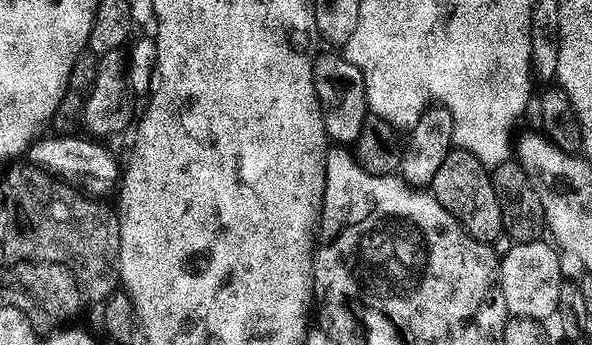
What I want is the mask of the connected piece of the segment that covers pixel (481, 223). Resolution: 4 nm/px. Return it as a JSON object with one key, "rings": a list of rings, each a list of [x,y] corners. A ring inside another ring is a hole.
{"rings":[[[453,149],[438,165],[430,184],[430,194],[474,237],[479,243],[491,245],[503,232],[502,209],[498,205],[498,197],[494,193],[492,176],[489,168],[478,161],[469,151]]]}

